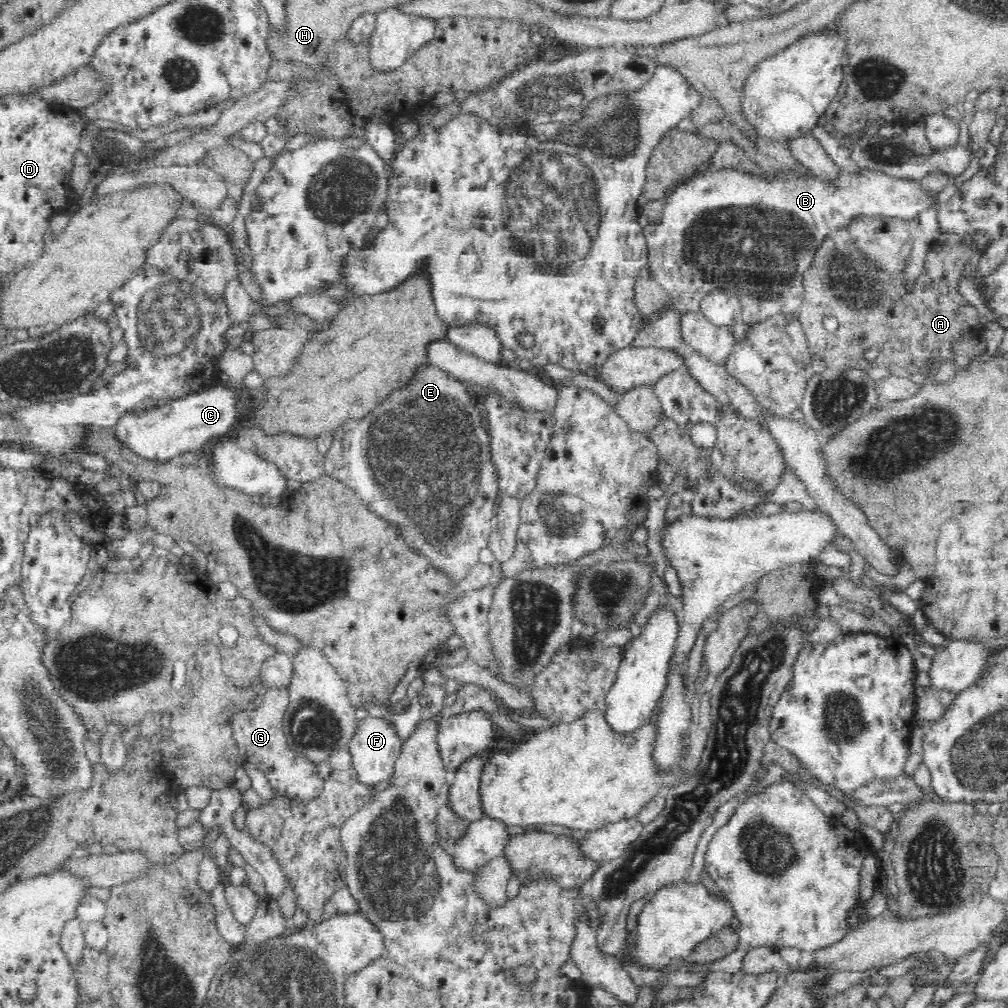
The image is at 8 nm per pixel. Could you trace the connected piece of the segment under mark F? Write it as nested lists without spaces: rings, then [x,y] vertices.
[[[366,715],[358,722],[355,736],[348,747],[352,756],[352,765],[356,768],[360,780],[364,784],[374,786],[383,781],[388,782],[394,775],[396,762],[402,753],[403,739],[390,719]]]

